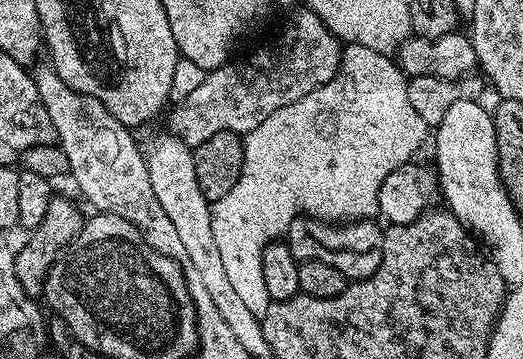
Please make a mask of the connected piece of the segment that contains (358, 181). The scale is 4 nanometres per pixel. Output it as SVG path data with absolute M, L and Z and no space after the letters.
M359 45L345 46L342 51L340 69L337 71L335 78L331 79L330 82L323 83L320 87L315 87L310 94L303 95L298 101L288 106L283 106L282 109L275 110L274 113L270 113L270 117L263 119L253 131L247 132L243 136L244 163L240 166L240 176L238 176L235 185L229 191L223 192L217 198L220 199L217 203L213 202L211 204L211 215L214 242L217 250L221 253L226 277L229 279L230 284L233 285L235 293L238 293L238 297L243 300L243 304L246 305L250 313L257 317L262 317L266 313L270 302L268 287L264 283L264 268L262 266L262 256L266 250L266 244L272 241L267 241L267 239L274 238L279 231L280 234L287 232L288 224L298 215L295 207L301 207L304 210L301 212L304 213L315 213L324 221L344 221L349 217L372 217L372 214L375 216L380 202L380 184L384 182L384 179L391 171L409 162L411 155L408 154L423 141L426 126L422 117L415 112L413 105L410 103L405 72L397 64L396 68L388 59L391 58L387 54L369 47Z

